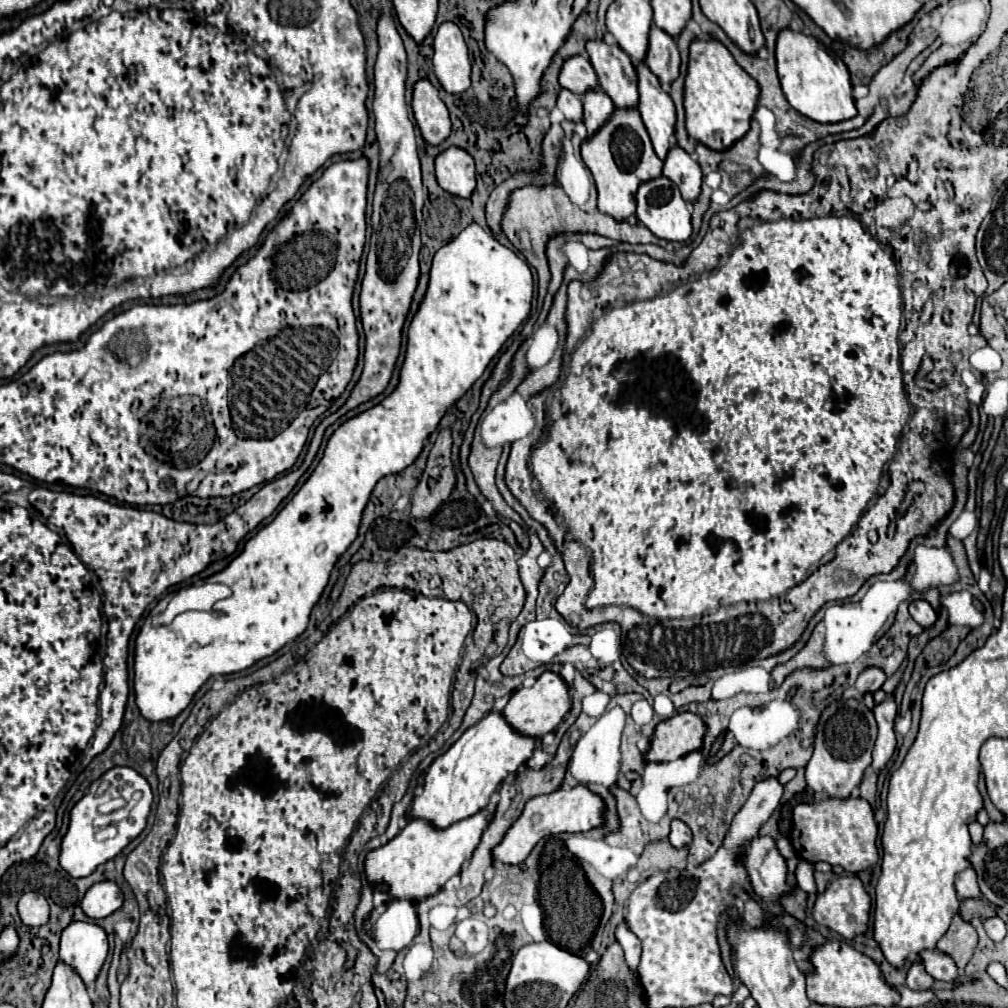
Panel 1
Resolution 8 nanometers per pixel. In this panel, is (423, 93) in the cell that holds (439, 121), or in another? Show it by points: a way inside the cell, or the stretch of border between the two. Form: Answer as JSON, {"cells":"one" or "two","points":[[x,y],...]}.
{"cells":"one","points":[[429,108]]}

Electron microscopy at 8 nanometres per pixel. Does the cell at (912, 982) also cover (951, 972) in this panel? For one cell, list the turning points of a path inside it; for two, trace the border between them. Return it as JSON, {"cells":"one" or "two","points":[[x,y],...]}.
{"cells":"two","points":[[916,957],[921,958],[925,971],[927,971],[927,973],[931,975],[933,979],[936,980]]}

